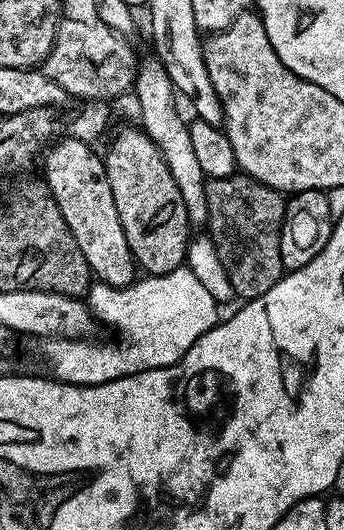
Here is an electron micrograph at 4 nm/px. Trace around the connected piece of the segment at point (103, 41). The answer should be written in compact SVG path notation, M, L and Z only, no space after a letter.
M67 16L58 22L52 51L44 62L48 79L60 83L71 98L82 97L83 102L113 102L113 97L130 93L138 73L140 57L134 54L125 36L119 35L97 19L77 21Z

